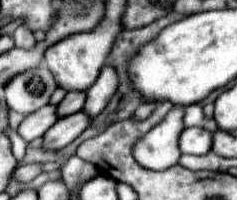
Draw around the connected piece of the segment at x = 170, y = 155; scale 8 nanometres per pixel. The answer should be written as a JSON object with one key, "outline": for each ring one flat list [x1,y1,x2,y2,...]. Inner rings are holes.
{"outline":[[174,106,166,120,154,126,136,146,134,158,150,170,166,170,178,164,178,134,184,130,182,126,182,108]]}

